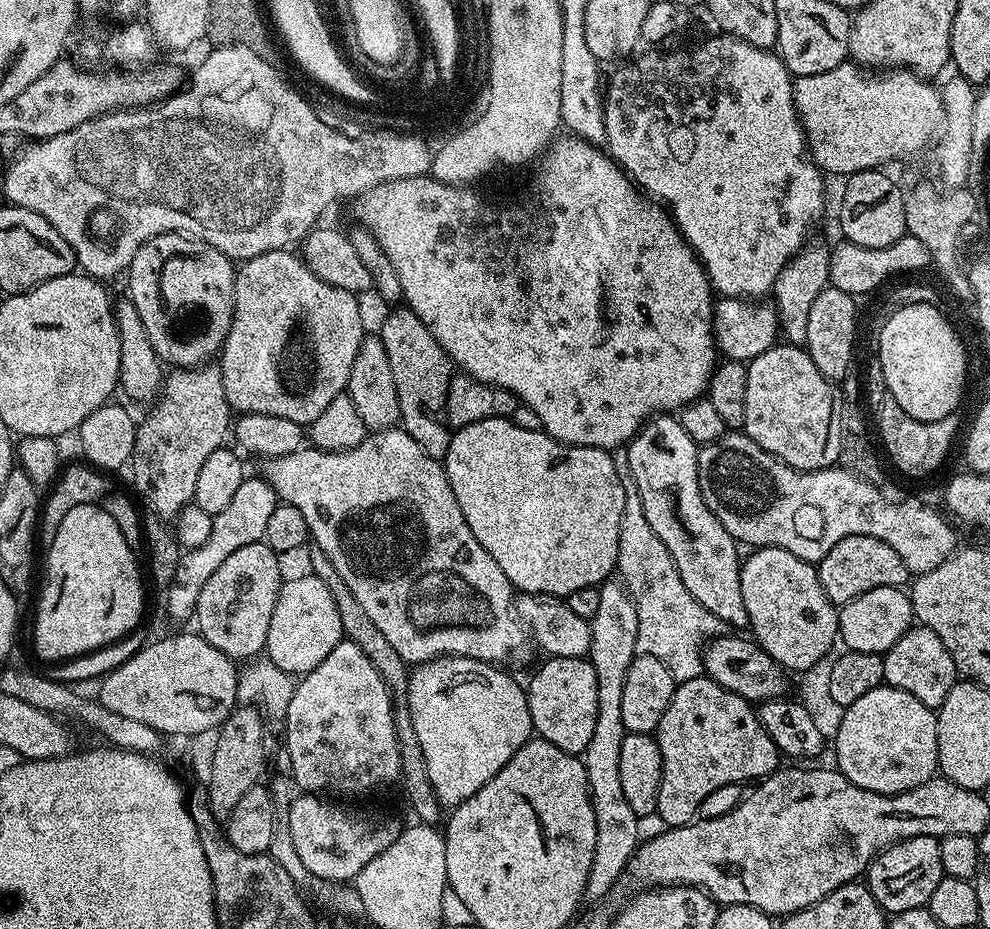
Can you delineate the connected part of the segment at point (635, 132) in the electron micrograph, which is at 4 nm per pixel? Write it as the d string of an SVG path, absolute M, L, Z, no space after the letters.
M715 34L709 40L696 44L693 48L676 48L673 52L664 50L644 50L633 55L612 77L607 77L604 92L604 125L606 126L606 151L620 169L628 175L628 179L659 202L676 221L676 229L684 235L684 241L696 252L697 258L704 263L713 289L724 298L764 298L773 291L776 279L797 252L805 247L804 239L808 231L824 216L824 180L825 173L812 160L808 150L808 140L804 136L804 128L800 124L800 115L794 106L792 93L793 75L784 61L775 51L750 46L750 42L740 40L736 36Z

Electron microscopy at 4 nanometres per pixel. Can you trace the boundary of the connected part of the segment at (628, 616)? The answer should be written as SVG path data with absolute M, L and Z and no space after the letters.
M609 578L599 585L598 614L590 621L592 626L592 646L587 659L594 666L598 678L598 722L594 722L594 734L590 746L582 753L588 793L592 795L596 841L594 842L594 862L586 882L585 897L604 896L623 877L628 870L628 863L638 845L641 817L630 810L626 794L622 790L622 774L618 770L618 757L622 755L622 742L625 730L622 726L622 685L626 682L626 670L636 655L638 642L638 610L632 596L619 579Z

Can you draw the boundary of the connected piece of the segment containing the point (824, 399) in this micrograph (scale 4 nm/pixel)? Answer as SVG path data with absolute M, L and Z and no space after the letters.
M777 342L770 350L758 354L758 358L747 361L746 374L746 418L742 429L745 436L754 441L771 456L777 456L791 468L813 472L839 465L842 450L842 406L843 395L835 383L814 366L810 354L803 347L787 342Z

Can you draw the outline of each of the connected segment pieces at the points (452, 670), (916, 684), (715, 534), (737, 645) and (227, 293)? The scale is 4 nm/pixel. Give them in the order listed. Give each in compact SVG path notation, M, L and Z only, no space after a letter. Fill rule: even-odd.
M440 656L437 660L428 660L425 664L417 664L411 669L409 675L410 719L414 722L414 731L418 734L419 745L422 746L430 784L441 805L455 806L466 802L466 798L474 798L474 794L478 794L478 790L482 790L482 786L486 786L486 782L490 782L490 778L494 778L494 774L498 774L498 770L502 770L502 766L506 766L506 762L510 762L510 758L514 758L514 754L518 754L520 747L533 739L534 729L525 685L519 684L508 672L511 671L495 664L488 664L484 660L475 660L465 656Z
M913 626L890 646L890 650L883 653L884 684L889 688L906 690L906 694L914 694L922 706L939 710L942 702L946 702L946 694L958 682L958 673L954 658L950 658L950 650L942 646L942 638L934 634L934 630L923 626Z
M656 414L641 426L640 431L632 440L628 441L626 451L630 458L630 474L634 474L634 486L638 486L638 494L642 498L642 510L646 510L646 522L650 522L650 530L654 530L654 534L658 534L658 538L662 538L662 546L666 546L666 550L670 550L670 558L674 558L674 566L678 570L682 582L686 585L686 590L690 590L690 594L694 594L694 602L706 606L706 610L710 610L710 614L714 614L714 618L718 618L721 625L728 627L729 624L732 627L729 629L732 630L747 629L748 615L746 614L746 602L742 602L742 582L740 581L742 552L739 552L741 549L738 547L738 541L726 530L726 526L722 526L722 522L718 522L718 518L708 509L702 498L702 490L698 486L698 458L700 454L698 446L690 438L690 434L686 434L686 430L682 430L679 419L675 415Z
M721 634L709 640L704 649L704 670L718 686L746 698L749 702L778 700L785 695L789 677L777 660L771 660L755 639L743 640L740 634ZM785 676L785 677L784 677Z
M167 232L140 247L127 276L127 295L138 306L150 343L165 365L198 368L223 349L234 314L236 285L236 268L226 254L205 240Z

